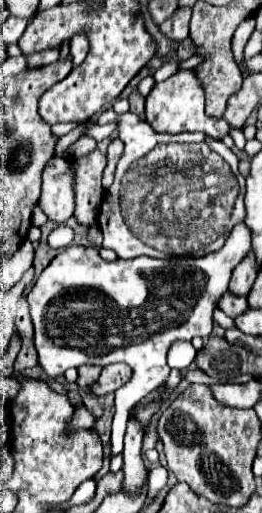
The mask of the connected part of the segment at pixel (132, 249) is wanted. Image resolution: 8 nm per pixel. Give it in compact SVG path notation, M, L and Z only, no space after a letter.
M115 175L113 185L105 191L101 211L97 217L97 223L103 231L103 247L113 249L121 259L131 259L137 255L153 255L153 257L163 257L161 251L145 245L141 239L137 239L129 227L125 225L119 209L119 181L121 177Z

